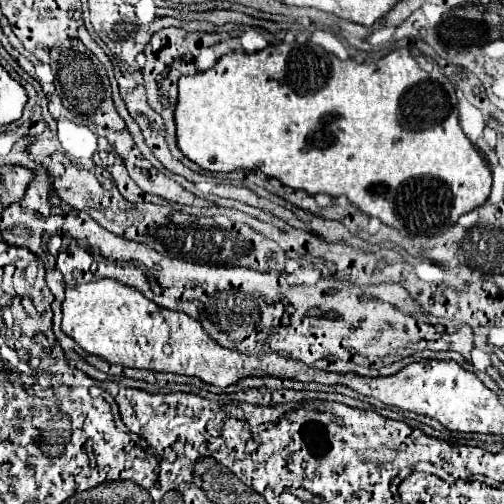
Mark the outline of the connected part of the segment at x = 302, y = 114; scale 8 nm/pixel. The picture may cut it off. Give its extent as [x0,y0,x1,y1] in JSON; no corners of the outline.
[174,43,492,235]

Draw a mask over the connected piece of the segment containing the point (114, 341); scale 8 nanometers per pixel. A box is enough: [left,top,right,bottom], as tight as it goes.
[62,279,314,387]

